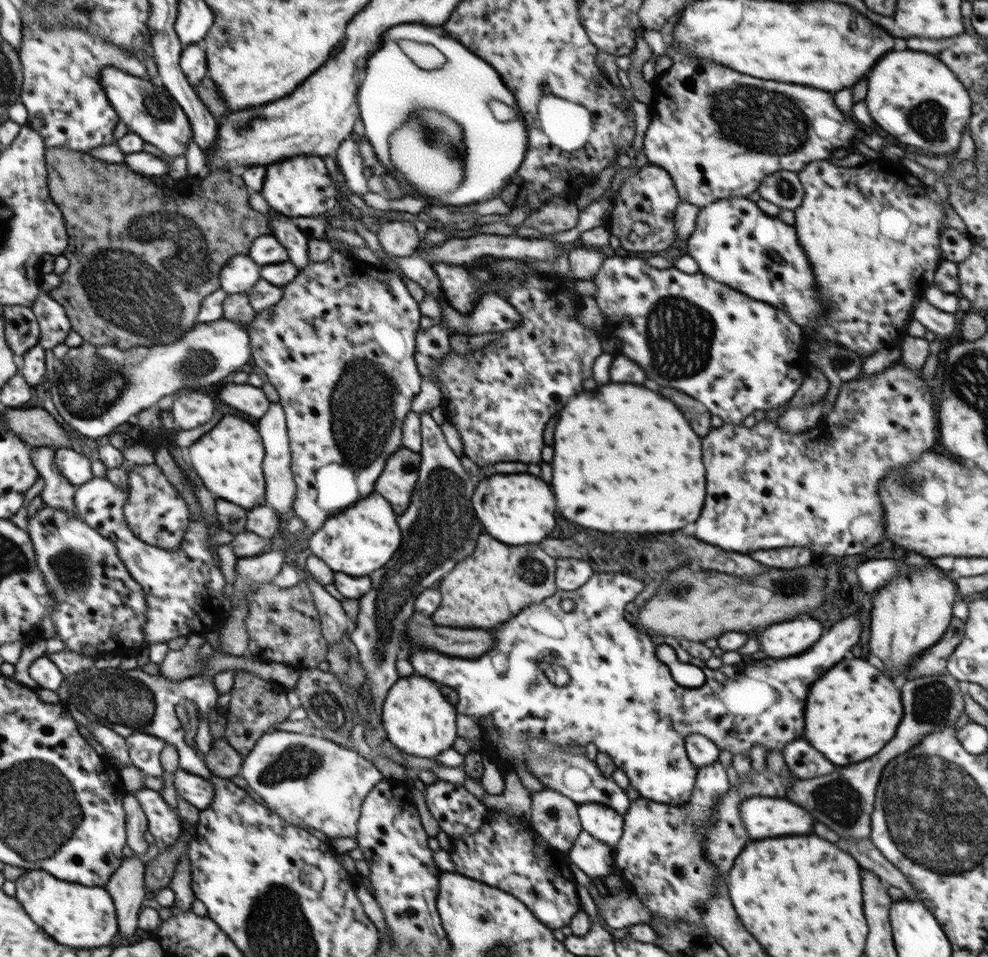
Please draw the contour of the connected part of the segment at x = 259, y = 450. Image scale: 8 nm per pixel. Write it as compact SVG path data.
M236 415L223 416L208 434L198 438L185 452L190 454L196 474L215 498L229 500L247 511L266 504L266 480L262 472L265 448L257 426Z

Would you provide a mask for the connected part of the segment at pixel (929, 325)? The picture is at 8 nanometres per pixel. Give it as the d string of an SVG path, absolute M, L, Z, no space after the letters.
M924 296L914 299L912 319L918 320L939 339L947 339L956 330L956 316L932 306Z

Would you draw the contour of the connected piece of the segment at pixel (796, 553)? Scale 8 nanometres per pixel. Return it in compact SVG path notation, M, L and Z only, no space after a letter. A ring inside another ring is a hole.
M804 546L758 550L756 552L750 552L748 555L766 566L786 568L786 570L808 566L808 564L814 562L814 553L810 548L804 548Z

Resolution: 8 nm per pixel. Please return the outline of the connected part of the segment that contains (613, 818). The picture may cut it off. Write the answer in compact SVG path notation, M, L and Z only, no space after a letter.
M598 803L578 806L581 828L595 839L614 848L623 833L623 816L614 809Z

